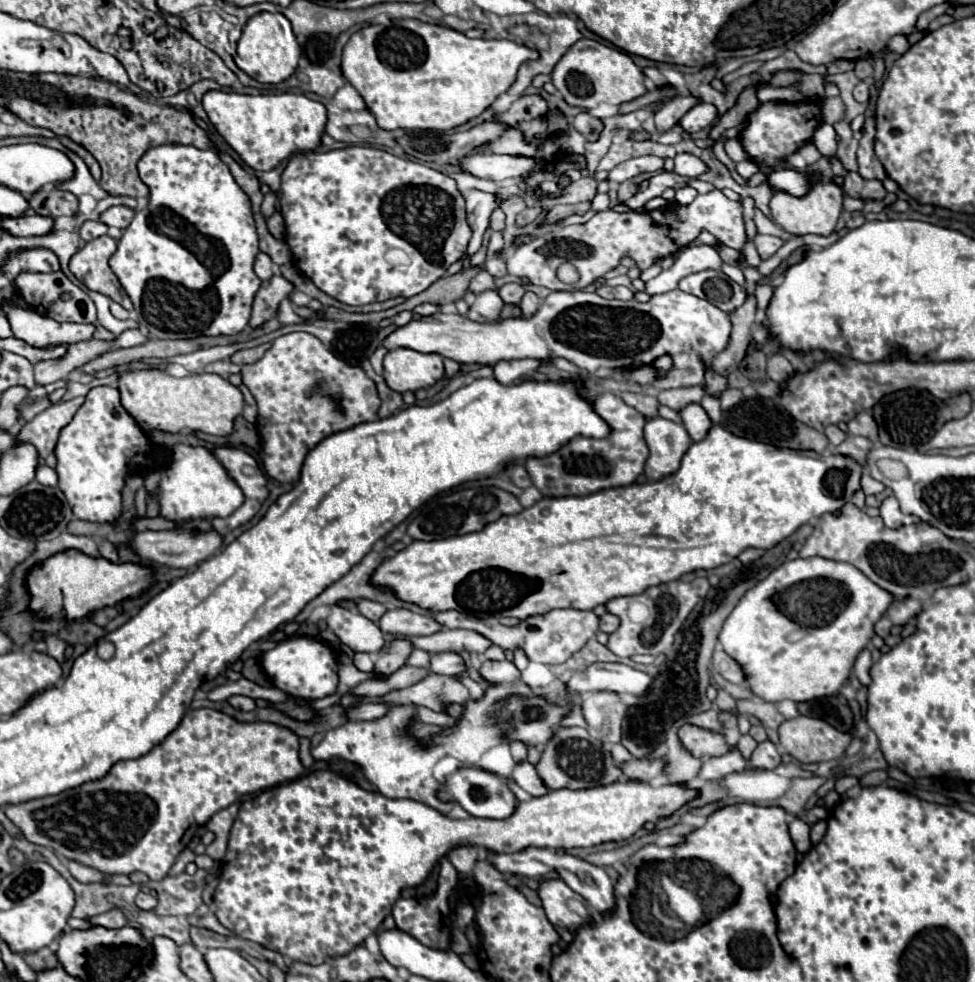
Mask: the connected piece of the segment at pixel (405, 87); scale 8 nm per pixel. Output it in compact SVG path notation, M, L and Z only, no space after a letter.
M400 19L390 25L368 25L356 31L342 53L342 73L362 95L366 107L382 129L432 129L448 131L486 111L518 75L524 61L538 59L538 51L508 39L470 39L444 25Z

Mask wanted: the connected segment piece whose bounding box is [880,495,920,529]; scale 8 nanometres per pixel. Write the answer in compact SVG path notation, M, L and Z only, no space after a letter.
M890 495L890 497L886 497L886 499L882 501L882 505L880 505L880 517L882 517L884 525L890 527L890 529L900 529L902 525L920 523L918 517L914 517L914 515L904 515L904 513L900 511L898 501L896 501L894 495Z

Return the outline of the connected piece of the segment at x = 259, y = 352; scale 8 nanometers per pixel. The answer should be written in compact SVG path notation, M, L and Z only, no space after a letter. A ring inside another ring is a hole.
M270 343L258 345L258 347L254 347L254 349L242 349L242 351L234 353L234 355L230 357L230 361L232 361L232 363L236 363L236 365L254 363L254 361L258 361L258 359L260 359L260 357L266 353L266 349L270 349Z

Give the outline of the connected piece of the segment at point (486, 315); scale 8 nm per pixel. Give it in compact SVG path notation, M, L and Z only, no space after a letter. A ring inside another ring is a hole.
M496 289L484 291L476 297L476 301L470 307L466 317L472 319L472 321L496 321L500 317L502 307L504 307L504 301L502 301L502 297L498 295Z

